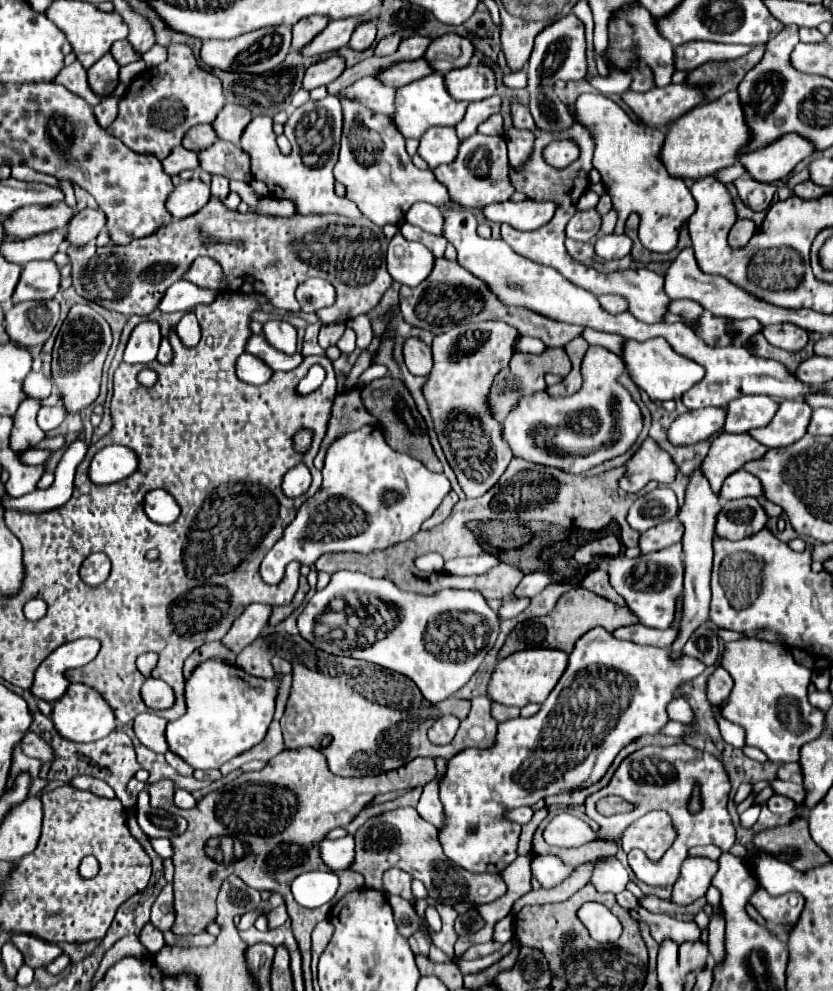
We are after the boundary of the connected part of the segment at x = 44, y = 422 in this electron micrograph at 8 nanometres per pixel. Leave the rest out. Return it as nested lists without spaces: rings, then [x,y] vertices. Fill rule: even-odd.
[[[42,407],[38,411],[36,421],[38,421],[38,427],[44,433],[48,433],[48,431],[56,429],[64,421],[64,417],[66,417],[66,409],[64,407]]]

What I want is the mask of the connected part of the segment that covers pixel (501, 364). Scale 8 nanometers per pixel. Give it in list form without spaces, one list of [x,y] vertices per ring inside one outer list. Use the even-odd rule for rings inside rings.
[[[482,321],[482,323],[466,323],[456,325],[454,329],[440,333],[432,341],[432,357],[434,367],[422,385],[422,395],[428,403],[428,411],[432,415],[434,429],[438,433],[438,441],[442,445],[442,451],[452,467],[452,471],[458,477],[458,483],[466,497],[480,497],[484,495],[506,471],[512,453],[510,445],[506,445],[506,439],[502,437],[502,423],[494,419],[494,411],[490,405],[486,405],[486,393],[490,393],[496,373],[506,369],[506,365],[512,359],[514,343],[518,339],[518,331],[502,321]]]

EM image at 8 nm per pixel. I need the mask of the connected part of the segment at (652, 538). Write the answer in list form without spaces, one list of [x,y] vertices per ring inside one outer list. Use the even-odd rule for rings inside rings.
[[[670,519],[664,523],[658,523],[656,527],[644,531],[640,535],[640,551],[642,553],[652,553],[666,549],[682,539],[682,523],[678,519]]]

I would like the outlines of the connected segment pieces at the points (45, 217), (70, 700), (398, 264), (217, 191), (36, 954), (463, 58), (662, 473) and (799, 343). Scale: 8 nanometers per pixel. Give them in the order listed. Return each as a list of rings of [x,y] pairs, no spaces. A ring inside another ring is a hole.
[[[56,203],[50,207],[22,207],[16,209],[10,215],[10,221],[6,221],[4,231],[14,241],[22,241],[40,233],[48,233],[54,229],[66,229],[68,221],[72,219],[72,209],[66,203]]]
[[[72,683],[68,691],[52,705],[52,715],[50,715],[54,729],[58,731],[60,737],[74,741],[74,743],[92,743],[102,737],[106,737],[110,731],[116,729],[116,719],[106,701],[90,687]]]
[[[396,233],[388,245],[386,261],[388,273],[394,281],[398,281],[400,285],[416,287],[430,275],[436,257],[430,255],[430,249],[426,249],[424,245],[406,241],[400,233]]]
[[[212,175],[210,189],[212,189],[212,195],[218,197],[220,201],[226,199],[228,193],[230,193],[230,189],[228,189],[228,179],[226,179],[226,177],[218,177],[218,175]]]
[[[10,937],[10,941],[24,955],[24,963],[32,969],[46,967],[54,957],[63,953],[58,945],[50,945],[38,937]]]
[[[448,33],[448,35],[434,39],[428,45],[422,59],[426,59],[434,71],[448,73],[450,69],[466,67],[472,53],[474,53],[474,47],[466,37],[460,37],[456,33]]]
[[[650,437],[638,447],[638,451],[626,463],[626,477],[618,481],[618,487],[626,493],[640,491],[648,481],[670,483],[676,477],[676,465],[668,453],[664,453]]]
[[[792,323],[768,325],[762,329],[762,333],[770,345],[784,349],[784,351],[800,351],[800,349],[804,349],[804,345],[808,341],[808,331],[804,331],[802,327],[792,325]]]

